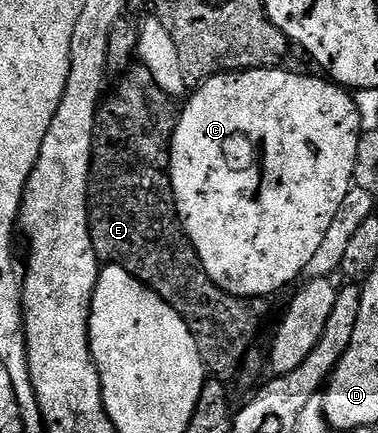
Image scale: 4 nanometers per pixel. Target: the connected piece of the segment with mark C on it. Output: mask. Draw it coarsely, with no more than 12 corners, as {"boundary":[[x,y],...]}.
{"boundary":[[211,76],[175,121],[179,220],[221,290],[302,277],[355,184],[354,95]]}

